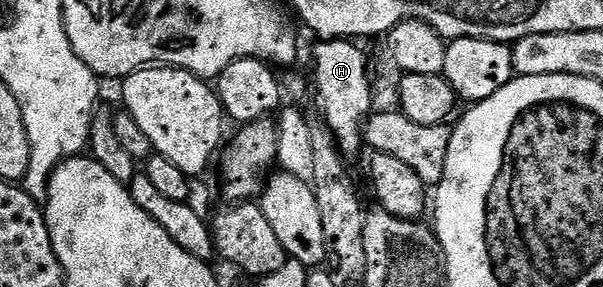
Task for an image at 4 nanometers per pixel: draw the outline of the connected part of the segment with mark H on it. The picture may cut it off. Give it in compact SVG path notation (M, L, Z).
M324 38L319 41L320 45L316 48L316 80L314 76L314 84L320 87L320 104L324 107L323 119L326 121L328 129L332 132L333 139L336 140L337 147L340 148L341 156L345 158L351 158L351 156L356 156L360 152L360 147L363 149L365 147L366 141L364 139L364 125L366 123L366 118L373 115L374 107L372 108L372 84L368 81L368 60L364 57L364 52L359 48L359 43L353 42L348 38Z

